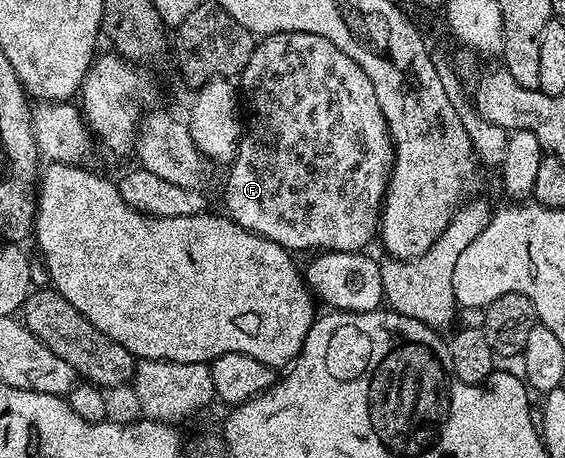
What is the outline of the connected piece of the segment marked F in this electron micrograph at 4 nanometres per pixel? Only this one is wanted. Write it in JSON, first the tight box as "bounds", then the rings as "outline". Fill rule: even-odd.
{"bounds":[225,32,394,252],"outline":[[[277,32],[275,36],[268,36],[259,39],[254,45],[254,53],[252,58],[248,58],[248,66],[240,74],[240,92],[244,97],[244,108],[250,113],[244,116],[244,131],[241,134],[241,140],[238,142],[238,149],[235,150],[234,159],[228,164],[230,173],[226,176],[226,208],[225,215],[231,220],[235,220],[242,228],[247,228],[249,232],[254,232],[258,236],[268,238],[272,242],[276,242],[281,248],[287,250],[295,250],[294,248],[318,248],[314,250],[329,250],[332,252],[360,252],[367,246],[366,243],[370,239],[377,237],[380,232],[380,213],[382,211],[382,202],[386,199],[386,184],[390,180],[390,172],[394,169],[394,140],[390,136],[390,131],[386,125],[384,114],[380,110],[380,102],[376,102],[376,90],[372,90],[372,82],[368,82],[368,74],[364,74],[364,70],[360,70],[360,66],[356,66],[356,62],[352,62],[352,58],[348,58],[348,54],[344,54],[344,50],[336,50],[336,46],[332,46],[332,42],[328,42],[328,38],[320,38],[320,34],[304,34],[303,32]]]}

